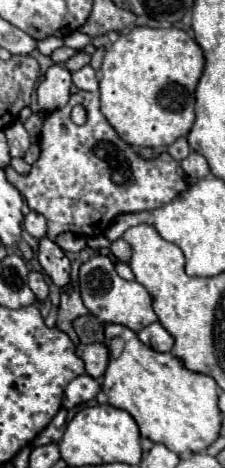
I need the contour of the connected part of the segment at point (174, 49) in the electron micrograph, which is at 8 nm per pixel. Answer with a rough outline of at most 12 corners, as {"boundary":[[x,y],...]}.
{"boundary":[[135,26],[106,49],[102,115],[132,147],[194,123],[204,69],[182,29]]}

